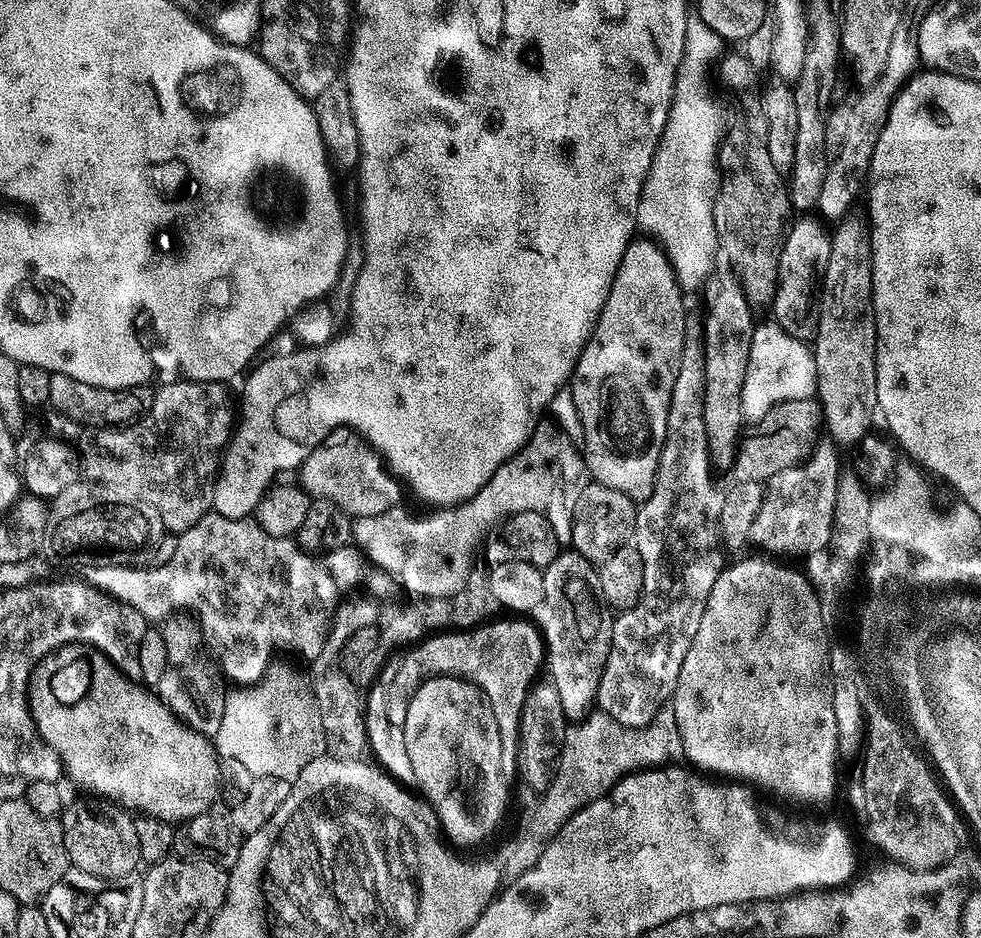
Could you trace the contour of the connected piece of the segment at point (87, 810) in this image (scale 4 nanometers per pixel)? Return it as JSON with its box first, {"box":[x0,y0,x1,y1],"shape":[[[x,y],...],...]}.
{"box":[58,803,141,880],"shape":[[[69,803],[58,817],[69,865],[75,871],[103,880],[117,880],[133,875],[141,867],[136,820],[111,803],[92,803],[96,804]]]}

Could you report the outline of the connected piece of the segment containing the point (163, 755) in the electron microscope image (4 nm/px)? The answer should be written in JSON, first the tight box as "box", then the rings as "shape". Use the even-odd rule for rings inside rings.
{"box":[26,644,220,826],"shape":[[[64,644],[61,648],[55,648],[51,654],[45,656],[32,670],[32,677],[28,679],[28,691],[26,693],[28,713],[32,716],[33,726],[37,735],[51,749],[53,755],[59,760],[63,775],[69,776],[80,788],[93,792],[93,797],[103,798],[121,809],[132,814],[143,814],[154,820],[164,820],[173,826],[194,818],[198,814],[209,811],[212,803],[217,803],[220,790],[220,757],[216,754],[216,745],[209,737],[194,731],[184,721],[178,719],[166,705],[160,701],[155,691],[149,690],[143,683],[137,682],[133,677],[124,675],[115,664],[109,662],[99,650],[90,644]]]}

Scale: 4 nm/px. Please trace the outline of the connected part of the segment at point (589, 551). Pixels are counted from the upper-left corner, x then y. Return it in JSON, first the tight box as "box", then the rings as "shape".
{"box":[571,482,637,566],"shape":[[[595,482],[585,483],[577,491],[576,501],[572,507],[571,551],[582,554],[582,558],[597,566],[606,562],[606,558],[610,558],[614,550],[633,539],[637,507],[637,501],[631,500],[618,490],[610,490],[610,486],[602,486]]]}

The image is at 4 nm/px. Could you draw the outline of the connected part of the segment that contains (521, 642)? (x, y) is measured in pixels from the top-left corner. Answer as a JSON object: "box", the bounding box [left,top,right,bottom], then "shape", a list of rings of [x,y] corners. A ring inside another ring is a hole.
{"box":[386,618,546,757],"shape":[[[508,618],[512,620],[493,619],[479,628],[471,630],[449,630],[439,634],[429,635],[419,641],[415,646],[409,647],[399,657],[400,665],[392,676],[392,681],[387,681],[386,687],[386,715],[392,724],[403,726],[406,722],[406,710],[410,698],[420,687],[435,676],[459,676],[470,684],[475,684],[481,689],[485,700],[488,701],[490,710],[494,714],[494,722],[498,722],[498,738],[502,738],[502,750],[505,757],[515,757],[520,741],[520,719],[522,718],[522,706],[526,702],[526,694],[537,683],[539,672],[546,660],[546,645],[543,635],[535,623],[527,624],[524,618]]]}

